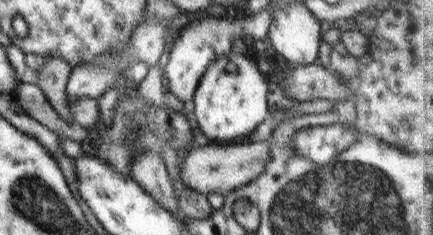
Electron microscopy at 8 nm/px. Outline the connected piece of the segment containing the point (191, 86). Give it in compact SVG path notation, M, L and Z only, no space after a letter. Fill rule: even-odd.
M210 17L195 20L184 26L173 43L166 69L164 69L166 86L170 89L170 93L183 103L188 101L192 103L194 92L206 68L212 64L214 58L231 51L232 42L238 35L241 35L238 23L233 23L230 19Z

